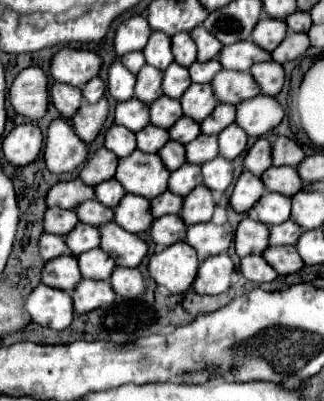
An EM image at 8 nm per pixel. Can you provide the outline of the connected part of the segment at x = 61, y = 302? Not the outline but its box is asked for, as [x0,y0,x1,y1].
[24,283,74,331]

